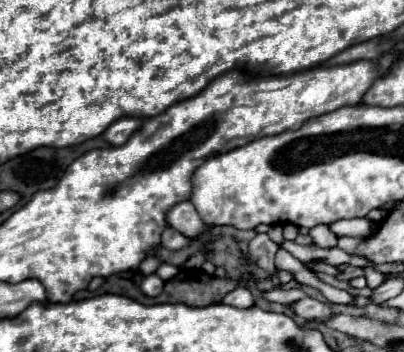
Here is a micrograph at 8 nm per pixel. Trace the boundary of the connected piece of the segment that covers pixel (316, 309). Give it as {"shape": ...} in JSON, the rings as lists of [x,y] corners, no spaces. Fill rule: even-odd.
{"shape":[[[308,296],[294,302],[290,308],[294,314],[298,314],[306,320],[328,320],[332,316],[332,310],[326,304],[314,300],[314,298],[308,298]]]}

